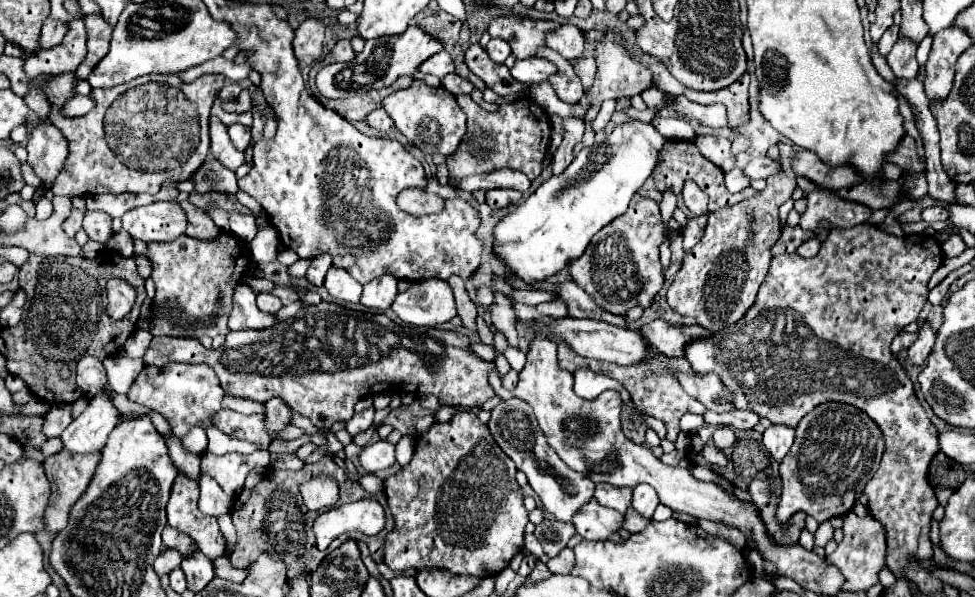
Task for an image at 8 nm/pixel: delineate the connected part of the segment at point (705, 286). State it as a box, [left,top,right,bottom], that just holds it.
[667,173,795,333]

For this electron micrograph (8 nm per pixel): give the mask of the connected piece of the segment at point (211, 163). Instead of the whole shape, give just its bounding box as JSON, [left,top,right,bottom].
[193,157,237,195]

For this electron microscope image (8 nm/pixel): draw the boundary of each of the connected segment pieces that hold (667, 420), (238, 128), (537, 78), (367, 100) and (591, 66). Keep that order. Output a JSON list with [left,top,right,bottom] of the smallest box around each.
[[559,343,707,441],[229,123,253,151],[511,57,557,83],[307,61,413,121],[571,57,597,89]]

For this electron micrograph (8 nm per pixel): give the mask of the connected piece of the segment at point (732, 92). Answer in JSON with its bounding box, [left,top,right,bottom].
[685,73,751,127]

